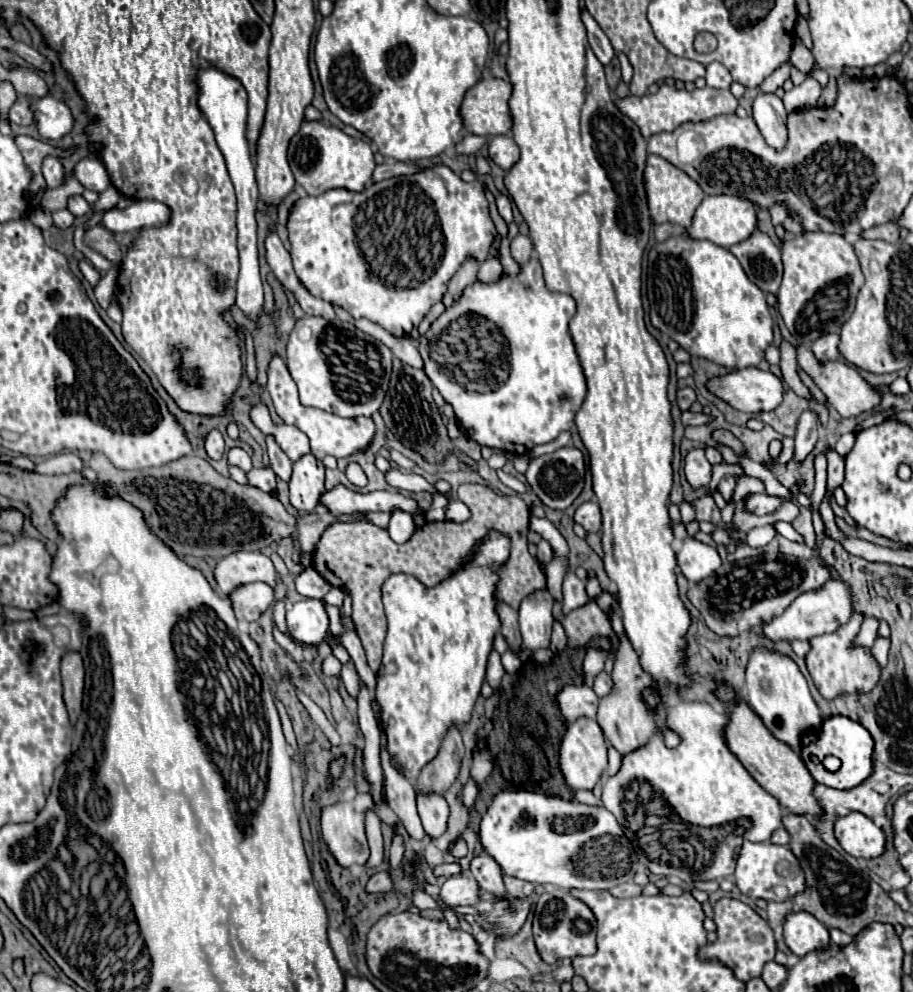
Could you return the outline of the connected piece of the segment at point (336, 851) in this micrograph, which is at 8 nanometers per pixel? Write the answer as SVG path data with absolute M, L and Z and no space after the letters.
M363 794L361 798L353 800L353 802L337 802L333 806L325 806L321 810L321 834L323 840L329 848L329 852L333 854L333 858L337 860L339 866L349 868L353 864L365 866L369 860L369 846L367 846L367 838L365 838L365 826L363 826L363 818L367 810L375 810L375 802L371 798L371 794Z

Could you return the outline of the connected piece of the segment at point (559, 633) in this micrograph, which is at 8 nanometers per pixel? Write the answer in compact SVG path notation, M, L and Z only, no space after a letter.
M554 622L551 633L551 650L553 652L561 652L567 646L567 638L565 638L565 630L559 622Z

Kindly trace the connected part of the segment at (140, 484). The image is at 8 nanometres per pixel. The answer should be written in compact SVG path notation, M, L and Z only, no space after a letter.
M193 454L143 470L119 470L109 462L109 472L101 472L99 480L107 482L111 492L121 494L125 500L141 508L147 524L153 528L153 534L161 536L161 540L179 556L223 558L241 550L263 550L267 546L275 546L283 538L297 540L301 552L315 552L319 538L331 524L365 518L379 528L387 528L391 520L391 512L311 512L305 516L291 516L275 496L221 476L207 460Z

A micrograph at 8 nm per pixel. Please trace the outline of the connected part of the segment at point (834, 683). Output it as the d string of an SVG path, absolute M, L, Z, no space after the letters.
M853 612L849 622L839 626L835 632L825 636L815 636L809 640L811 650L805 656L805 664L813 678L813 684L817 686L817 690L825 700L833 700L839 694L857 694L857 696L867 694L877 686L881 678L881 666L871 654L871 648L855 644L861 624L863 624L863 614Z

